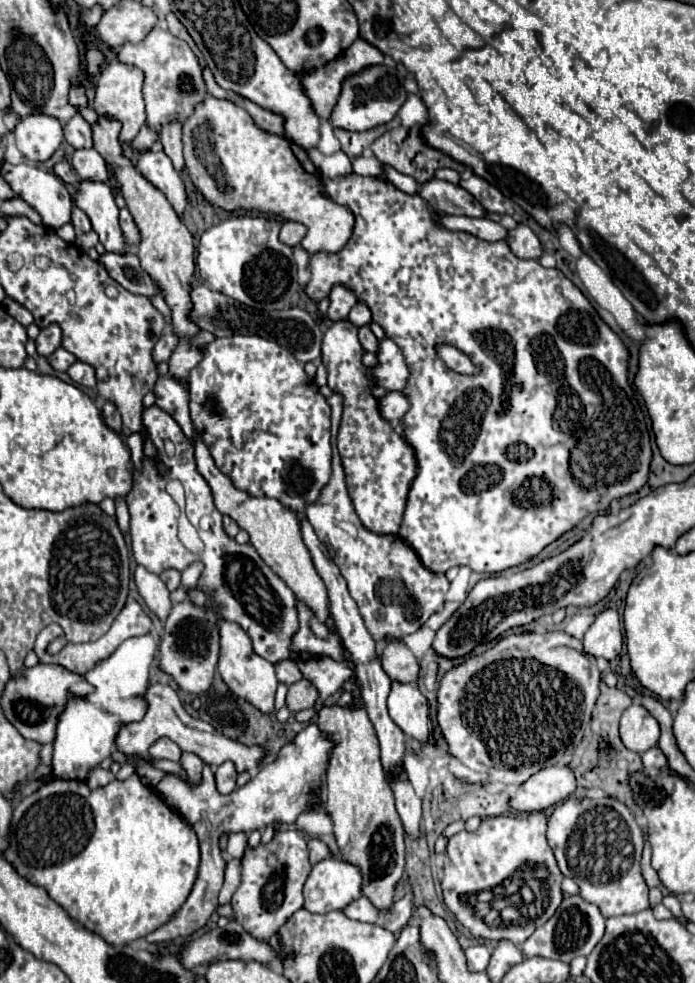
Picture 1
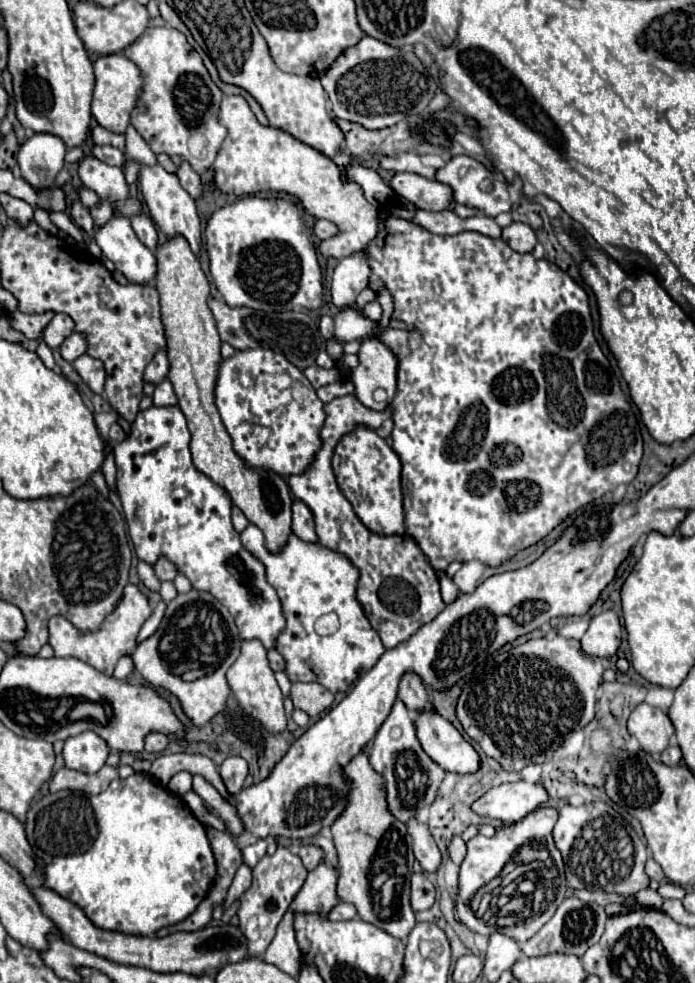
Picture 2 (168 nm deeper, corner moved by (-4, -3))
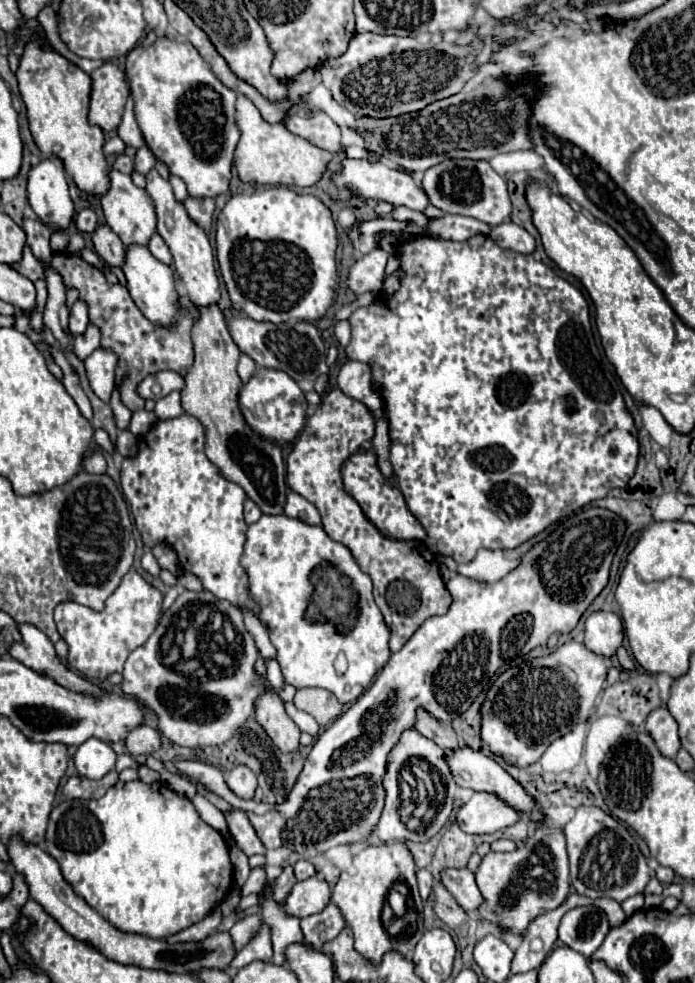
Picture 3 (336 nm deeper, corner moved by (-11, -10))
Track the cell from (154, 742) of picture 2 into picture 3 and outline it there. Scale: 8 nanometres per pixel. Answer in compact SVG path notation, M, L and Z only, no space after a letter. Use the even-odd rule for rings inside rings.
M142 724L142 726L136 726L134 730L128 732L124 746L132 756L152 754L154 750L160 748L160 734L154 728Z

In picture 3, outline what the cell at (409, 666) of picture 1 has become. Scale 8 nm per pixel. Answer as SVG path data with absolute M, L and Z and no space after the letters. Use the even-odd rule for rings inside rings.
M418 710L418 722L416 722L416 730L436 742L440 748L444 750L456 750L458 748L458 740L456 740L456 732L452 730L450 724L442 724L438 720L434 720L428 712L424 710Z

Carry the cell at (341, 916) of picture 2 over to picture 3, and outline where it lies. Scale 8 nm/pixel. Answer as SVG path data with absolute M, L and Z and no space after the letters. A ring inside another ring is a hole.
M330 902L318 914L300 918L300 928L302 928L304 940L310 942L314 948L322 948L326 942L334 940L344 926L346 926L346 922L334 902Z

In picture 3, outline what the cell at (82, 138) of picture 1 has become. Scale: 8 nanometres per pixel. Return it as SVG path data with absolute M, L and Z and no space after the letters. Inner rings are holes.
M120 154L116 158L116 162L114 162L114 168L120 170L120 172L124 172L124 174L132 174L134 172L134 160L128 158L126 154Z

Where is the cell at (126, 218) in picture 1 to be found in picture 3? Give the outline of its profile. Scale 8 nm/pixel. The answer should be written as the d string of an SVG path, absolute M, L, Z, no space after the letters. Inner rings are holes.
M154 234L154 236L150 238L150 242L148 242L148 250L150 250L152 256L158 258L160 262L164 262L164 264L172 264L172 254L170 254L166 242L160 238L160 234Z

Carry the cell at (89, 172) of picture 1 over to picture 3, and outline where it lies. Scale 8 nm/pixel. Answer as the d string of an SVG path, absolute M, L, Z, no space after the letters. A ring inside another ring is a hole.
M110 170L110 182L112 182L110 190L100 198L108 226L112 228L112 232L118 234L124 246L132 244L146 246L152 234L156 232L156 212L152 198L146 194L144 188L138 188L128 174L122 174L118 170Z

